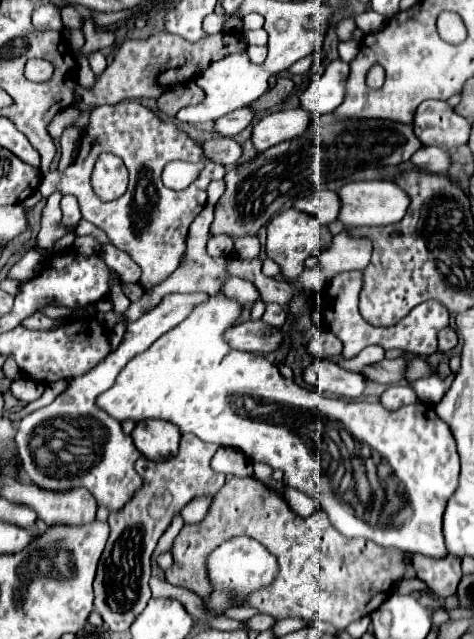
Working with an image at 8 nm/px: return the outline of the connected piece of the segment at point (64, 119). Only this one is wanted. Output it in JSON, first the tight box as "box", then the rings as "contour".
{"box":[48,107,88,139],"contour":[[[66,107],[66,109],[62,109],[62,111],[50,121],[50,125],[48,125],[48,133],[50,133],[54,139],[60,139],[62,131],[64,131],[70,123],[74,123],[74,121],[76,121],[76,127],[78,127],[80,133],[86,131],[88,115],[80,115],[80,111],[76,111],[74,107]]]}

